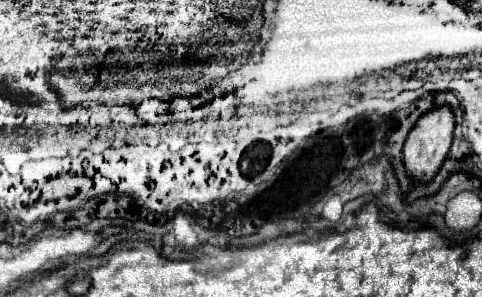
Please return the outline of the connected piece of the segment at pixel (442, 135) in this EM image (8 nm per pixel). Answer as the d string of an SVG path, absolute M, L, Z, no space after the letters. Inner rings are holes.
M447 106L435 108L431 112L427 112L425 116L421 116L419 122L415 124L415 128L411 130L411 134L407 136L407 142L403 148L403 166L405 166L407 174L413 176L415 180L419 180L421 184L429 184L435 178L435 174L439 172L439 168L451 148L453 130L455 130L455 116L453 116L451 108L447 108Z

